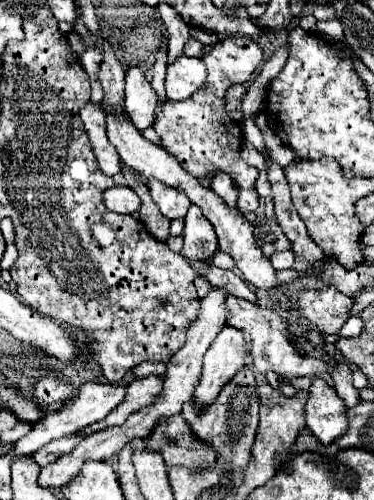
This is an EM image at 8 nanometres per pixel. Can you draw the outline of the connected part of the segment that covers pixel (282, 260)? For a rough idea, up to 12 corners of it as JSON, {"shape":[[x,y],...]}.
{"shape":[[292,251],[270,257],[274,269],[292,269],[296,257]]}

